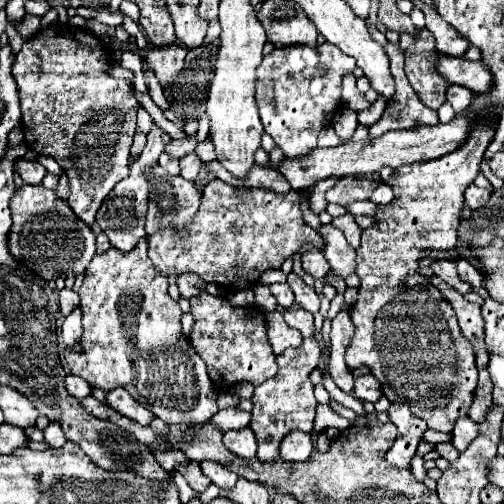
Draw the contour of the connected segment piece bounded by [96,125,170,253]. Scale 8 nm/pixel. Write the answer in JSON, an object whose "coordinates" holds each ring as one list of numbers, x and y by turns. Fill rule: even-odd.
{"coordinates":[[152,125,150,133,147,134,142,155,130,165,130,175,114,187,114,191,104,199,102,207,98,209,98,215,96,215,98,225,108,235,112,247,116,247,124,253,134,249,140,237,146,237,146,229,144,229,144,215,146,215,146,207,148,207,148,175,146,173,150,173,152,167,158,163,160,155,164,152,164,145,168,141,170,141,170,135,164,133,158,125]]}

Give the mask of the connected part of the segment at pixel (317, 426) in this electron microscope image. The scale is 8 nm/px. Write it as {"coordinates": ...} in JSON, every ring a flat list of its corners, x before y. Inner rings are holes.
{"coordinates":[[318,405,318,411,316,411,316,423,314,423,314,435,318,435,318,433,322,433,326,427,333,427,344,431,344,429,348,429,351,423,344,419,344,417,340,417,340,415,336,415,328,405]]}

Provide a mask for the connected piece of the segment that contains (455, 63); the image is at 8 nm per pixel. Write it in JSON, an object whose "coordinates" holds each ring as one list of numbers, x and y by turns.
{"coordinates":[[438,55,436,71,448,83,464,85,474,93,484,93,484,91,488,91,492,87,492,75,488,73,488,69,480,61,470,63,464,57]]}

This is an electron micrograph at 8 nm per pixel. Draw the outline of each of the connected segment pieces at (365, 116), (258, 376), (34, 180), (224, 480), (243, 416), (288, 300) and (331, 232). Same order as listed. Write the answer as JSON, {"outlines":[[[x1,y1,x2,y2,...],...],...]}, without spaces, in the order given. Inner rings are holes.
{"outlines":[[[378,95,378,99,372,103,372,107,370,107,370,109,366,109,366,111,360,111,360,113,358,113,358,123,360,123,360,125,364,125,364,127,374,125,374,123,380,119,380,115,382,115,384,107,386,107,386,103,384,103,384,99,380,99,380,95]],[[204,291,190,301,190,313,194,317,190,343,206,363,208,375,220,391,240,381,260,385,276,375,276,355,268,343,266,319,260,309,232,307,224,297,214,297]],[[20,159,18,161,18,173,20,173,24,183,38,185,38,183,42,183,42,177,46,175,46,169,38,161,24,161,24,159]],[[202,461,202,463,200,463,200,467,202,467,202,473,204,473,206,477,210,477,210,479,212,479,212,483,214,483,214,485,218,485,220,489,232,491,232,487,234,487,234,485,236,485,236,481,238,481,238,475,236,475,236,473,232,473,230,469,226,469,226,467,220,467,220,463]],[[220,409,210,423,214,423,216,427,220,427,220,431,230,431,230,429,244,429,250,421,250,415,246,411,240,409]],[[284,283,284,285,270,285,270,291,272,291,272,295,276,297,276,301,278,301,278,305,282,305,282,307,290,307,292,303,294,303,294,295,292,295,292,289]],[[320,225,320,235,326,239,324,257,330,263,330,275,334,279,346,279,356,273,356,253,348,245,344,233,334,225]]]}

